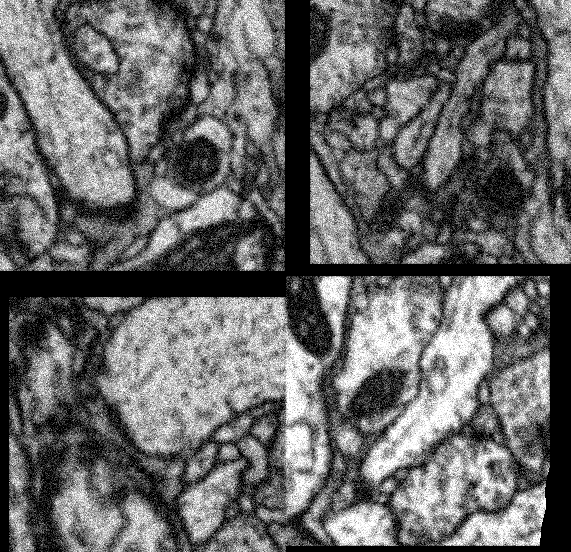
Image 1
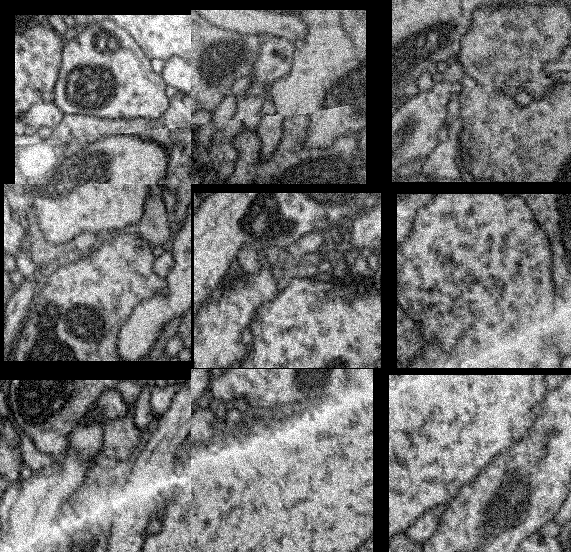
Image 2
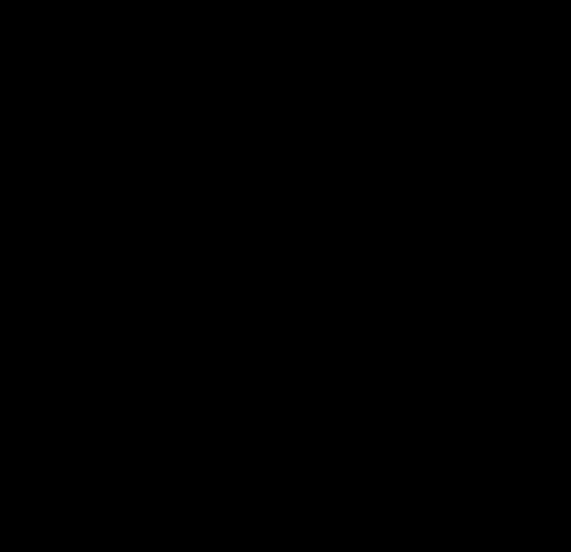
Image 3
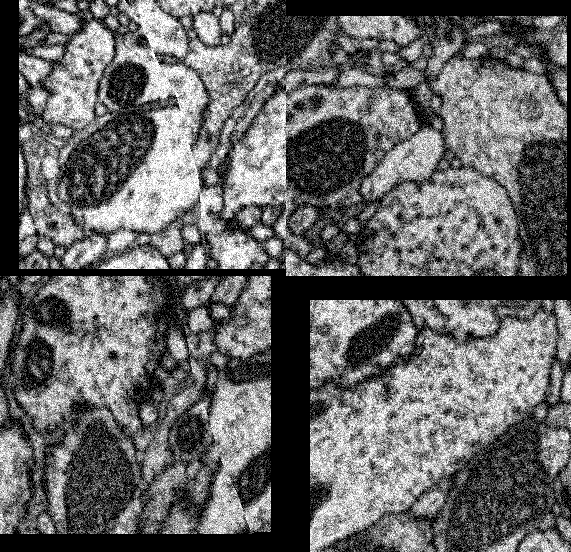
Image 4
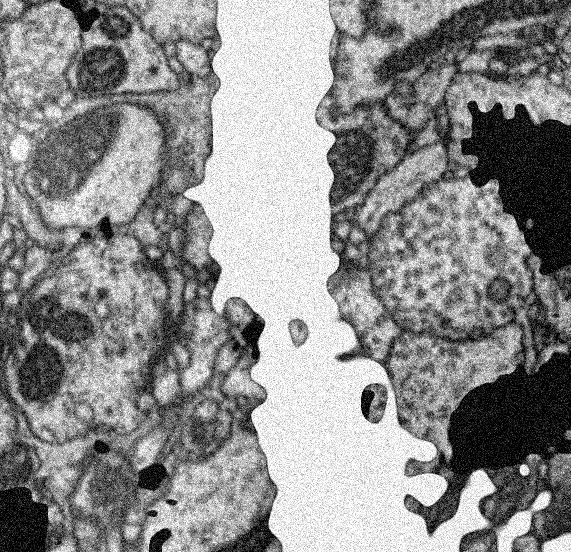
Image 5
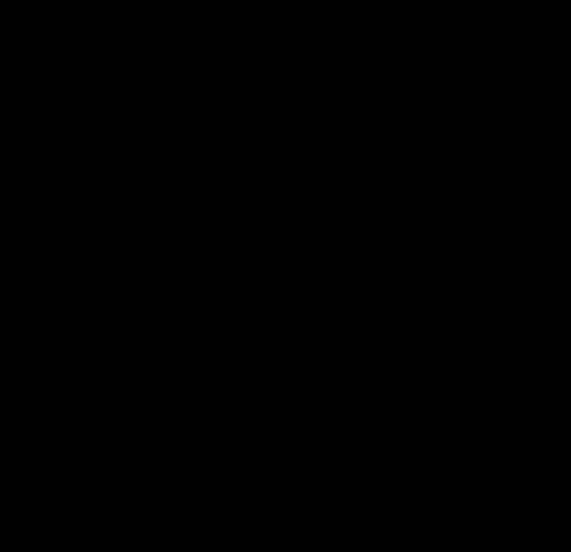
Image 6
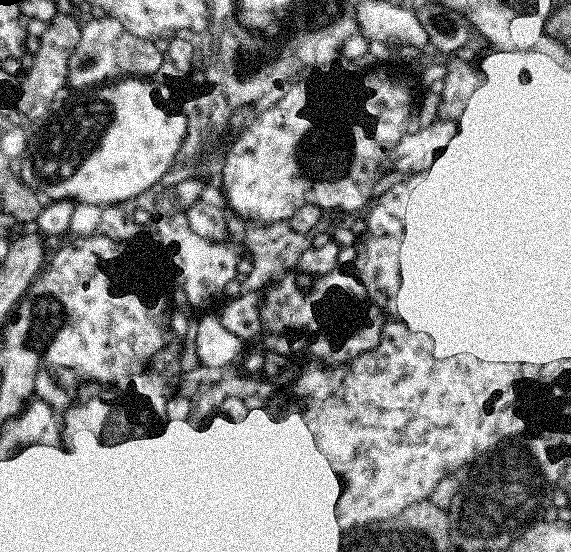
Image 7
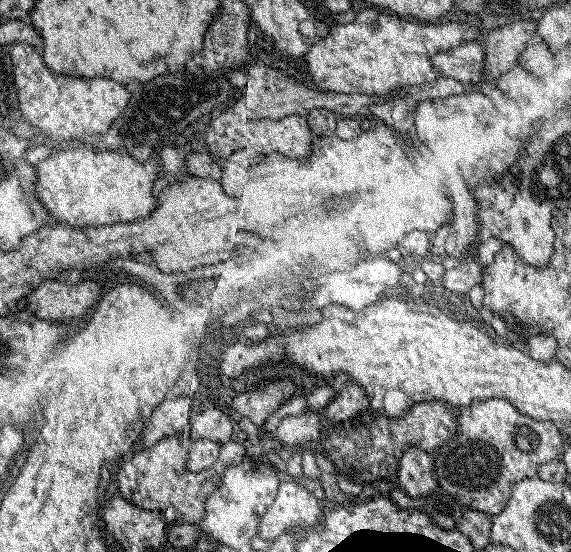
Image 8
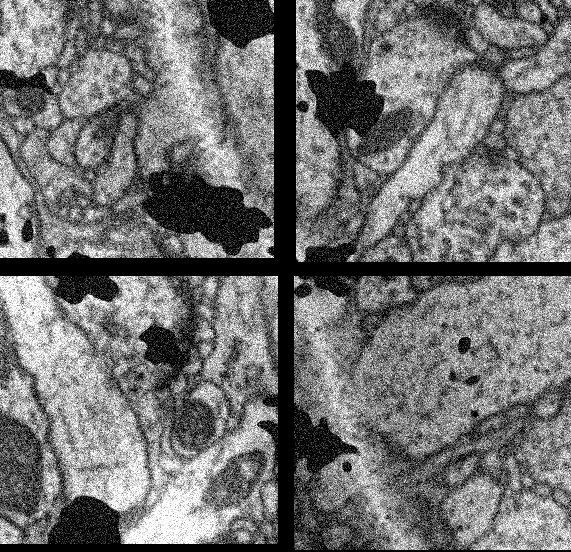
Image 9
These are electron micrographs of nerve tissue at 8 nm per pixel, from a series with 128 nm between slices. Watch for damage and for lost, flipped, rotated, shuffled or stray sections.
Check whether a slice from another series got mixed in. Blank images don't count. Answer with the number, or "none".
8

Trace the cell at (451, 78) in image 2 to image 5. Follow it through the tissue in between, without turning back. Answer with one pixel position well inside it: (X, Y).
(478, 62)

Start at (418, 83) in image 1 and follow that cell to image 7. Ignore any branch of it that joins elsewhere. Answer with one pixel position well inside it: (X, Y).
(49, 73)

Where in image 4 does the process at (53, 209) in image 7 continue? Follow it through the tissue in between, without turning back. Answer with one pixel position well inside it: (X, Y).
(77, 258)

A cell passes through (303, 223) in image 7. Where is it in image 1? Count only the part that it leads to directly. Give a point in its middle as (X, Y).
(349, 441)

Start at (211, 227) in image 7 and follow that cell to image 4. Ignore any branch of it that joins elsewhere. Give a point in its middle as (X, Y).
(247, 218)

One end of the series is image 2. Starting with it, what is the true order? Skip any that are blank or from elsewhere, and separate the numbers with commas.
2, 5, 4, 7, 9, 1

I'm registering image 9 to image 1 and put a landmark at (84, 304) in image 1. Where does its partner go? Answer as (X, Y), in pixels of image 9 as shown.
(363, 291)

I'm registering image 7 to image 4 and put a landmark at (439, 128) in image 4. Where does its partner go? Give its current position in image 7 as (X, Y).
(432, 131)

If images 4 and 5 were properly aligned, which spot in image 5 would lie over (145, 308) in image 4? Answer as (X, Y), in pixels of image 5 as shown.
(153, 305)

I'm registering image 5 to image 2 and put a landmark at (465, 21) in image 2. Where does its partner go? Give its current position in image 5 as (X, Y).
(478, 18)

